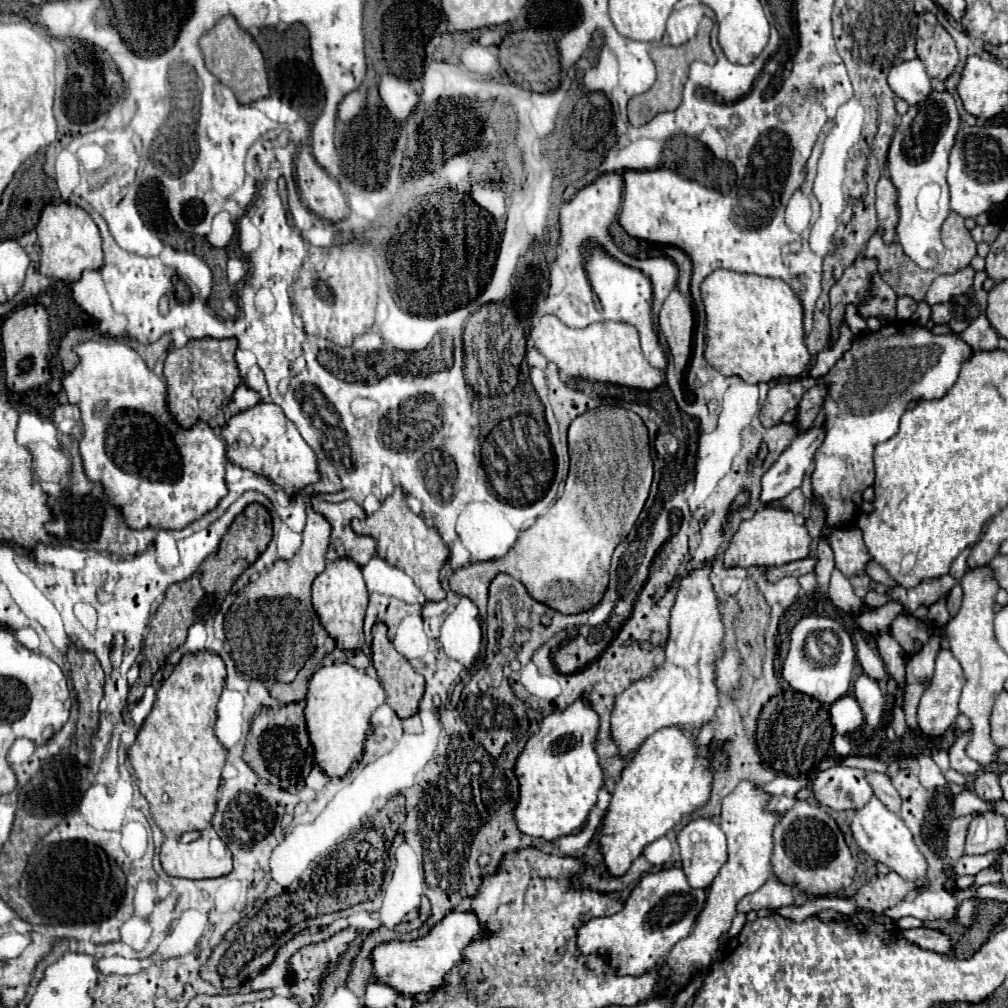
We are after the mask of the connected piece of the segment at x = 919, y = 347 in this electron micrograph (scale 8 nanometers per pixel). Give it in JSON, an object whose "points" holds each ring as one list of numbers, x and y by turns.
{"points":[[911,322,889,324,885,332,859,336,839,358,831,372,819,380,807,376,777,382,761,408,763,426,775,426,783,414,797,406,801,396,815,384,829,384,829,398,837,404,839,420,831,420,825,400,827,436,815,454,815,472,811,476,813,494,827,510,827,526,847,526,861,508,861,494,873,484,873,450,879,442,895,436,899,418,911,400,941,398,957,380,963,362,971,358,971,346,959,334,935,336]]}

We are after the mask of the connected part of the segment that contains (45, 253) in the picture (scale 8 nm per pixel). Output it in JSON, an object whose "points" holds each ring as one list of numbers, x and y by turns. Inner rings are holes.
{"points":[[49,204,43,208,37,224,37,240,41,246,41,274,55,280,79,280,83,270,99,270,103,266,101,234,91,216,71,204]]}

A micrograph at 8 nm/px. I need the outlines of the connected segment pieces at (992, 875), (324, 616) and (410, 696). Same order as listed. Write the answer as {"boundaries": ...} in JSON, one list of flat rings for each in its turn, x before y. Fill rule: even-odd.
{"boundaries":[[[995,864,991,868,985,868,977,874,975,886,983,886,983,884,999,884,1001,882,1001,868]],[[347,558,329,562,327,568,313,582,313,608,321,620,325,632,335,640,337,648,345,652,355,652,363,646,363,612,367,608,367,586,361,568]],[[375,624,373,628,373,666,379,674,379,682,385,688,387,694,387,704,395,710,395,714,399,718,409,718,413,714,417,714,419,710,419,700,425,692,425,680,421,674,417,674,413,670,413,666,409,664,407,658,399,656,399,652,395,650,395,646,391,644,391,640,387,640,387,628,383,628,383,624]]]}

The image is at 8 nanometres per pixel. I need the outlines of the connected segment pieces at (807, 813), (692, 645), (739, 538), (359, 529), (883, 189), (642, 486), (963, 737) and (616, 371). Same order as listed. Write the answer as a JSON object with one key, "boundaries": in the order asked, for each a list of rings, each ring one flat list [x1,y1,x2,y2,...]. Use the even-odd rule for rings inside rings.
{"boundaries":[[[797,800,795,806,785,812,775,832,773,850,773,874,785,884,797,884,797,888,813,894,829,894,847,888,855,876,855,860,845,844,843,832,837,822,819,806,805,800]],[[705,560,701,568,691,570,681,580,675,606,671,608,663,668,655,670,643,680,637,680,615,702,611,734,619,746,621,756,629,756,647,736,651,736,659,728,679,724,679,728,687,728,691,732,705,726,719,706,719,690,715,686,715,662,725,652,725,624,719,610,717,594,709,578,711,566,713,560]],[[763,508,751,520,745,520,739,530,733,534,729,548,725,550,725,564,727,566,783,566,795,560,807,558,811,552,811,536,805,524,791,510,783,508]],[[395,488,395,492,383,500,383,504,377,512,367,516,363,522,353,520,351,526,357,534,373,536,377,542,377,554,383,560,387,560,389,564,401,568,407,576,411,576,415,586,425,594,427,602,445,598,445,590,441,588,439,576,441,576,443,564,449,558,449,548,441,540,441,536,435,528,427,526,421,516,417,516,415,512,409,510,409,506,405,502,405,492,401,488]],[[881,174,877,182,877,218,879,230,883,230,883,240,887,240,887,244,893,242,899,210,897,210,897,188,893,186,887,174]],[[599,406,591,412,583,412,583,416,577,416,569,426,571,468,563,496,547,510,545,516,541,516,527,532,519,536,515,548,507,556,503,556,503,560,489,560,487,564,469,564,455,570,449,578,451,590,461,596,467,596,479,608,483,618,487,612,489,584,499,572,517,578,537,602,547,604,561,614,579,614,597,606,609,582,611,554,617,544,629,534,647,500,649,486,653,480,653,462,649,452,651,446,647,428,635,412,625,410,621,406]],[[961,732,957,736,957,740,953,742,953,746,947,750,949,760,951,760,951,768,957,770,957,772,961,772,961,774,965,774,965,776,967,774,977,774,979,770,983,770,983,766,979,762,971,760,967,756,967,752,965,752,969,740,971,740,971,732]],[[543,316,531,330,531,340,535,342,537,350,561,372,567,376,579,376,593,382,611,382,619,386,631,386,641,390,653,390,657,388,664,378,664,369,667,366,667,357,659,343,647,360,655,366,651,366,643,352,641,352,641,336,623,322,595,322,587,328,569,328,555,316],[661,368,661,370,657,370]]]}

